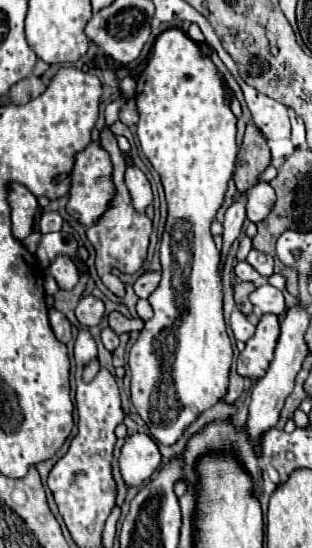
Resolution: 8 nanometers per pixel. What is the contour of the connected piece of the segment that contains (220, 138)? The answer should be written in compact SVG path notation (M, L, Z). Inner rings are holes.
M169 28L157 36L153 54L137 80L135 102L139 108L137 138L143 154L161 176L169 216L161 238L163 278L157 290L149 296L155 316L145 322L141 336L129 354L131 402L147 424L151 436L165 446L173 446L203 410L211 408L227 394L229 386L233 350L223 322L219 250L215 248L209 226L223 204L227 184L235 170L237 118L229 106L231 88L227 80L201 46L179 28Z

